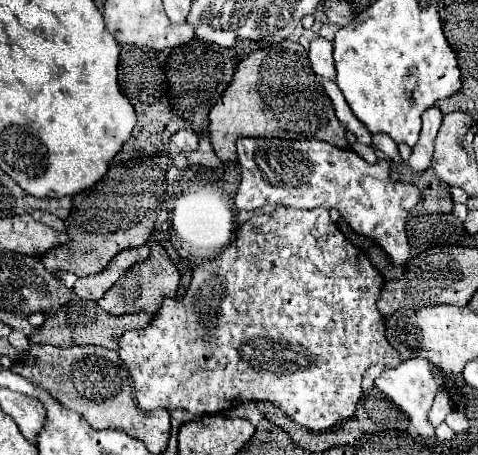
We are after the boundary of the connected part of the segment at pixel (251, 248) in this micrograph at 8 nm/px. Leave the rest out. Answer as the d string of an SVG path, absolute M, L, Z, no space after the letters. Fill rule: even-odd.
M278 207L272 213L256 215L248 219L236 233L234 241L226 247L226 253L220 253L218 257L210 261L202 261L198 269L192 275L192 283L186 291L186 297L182 301L170 299L166 301L166 311L160 311L154 321L138 331L128 331L120 339L120 359L128 365L130 375L136 385L136 401L140 409L152 411L152 409L184 409L190 413L200 415L212 415L226 409L232 409L236 405L248 403L248 401L272 401L278 405L284 413L288 413L290 419L296 423L320 433L336 427L340 421L346 421L354 415L354 409L362 397L362 375L370 365L384 365L384 367L396 367L400 363L398 351L386 341L384 337L384 317L376 309L376 299L380 297L382 289L382 277L372 265L365 251L354 247L346 237L338 231L338 227L330 221L330 213L324 207L316 209L290 209L290 207Z

